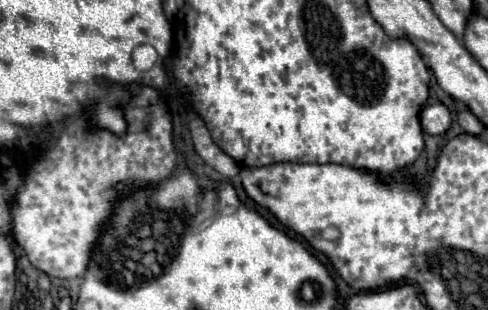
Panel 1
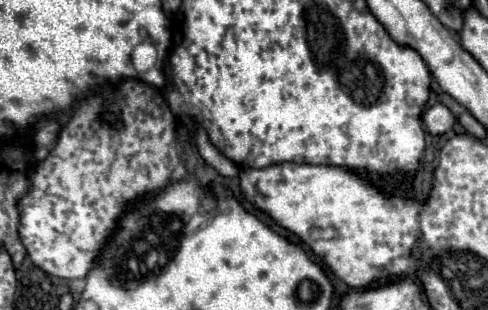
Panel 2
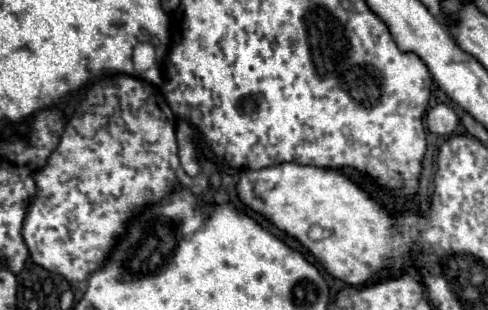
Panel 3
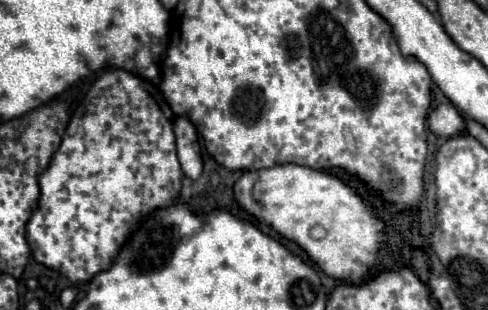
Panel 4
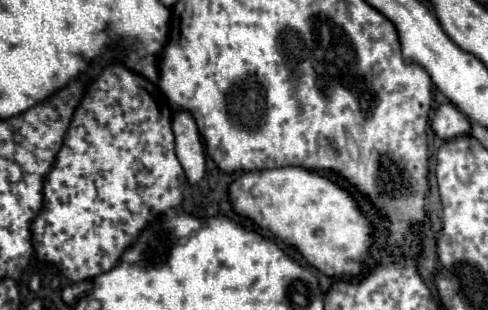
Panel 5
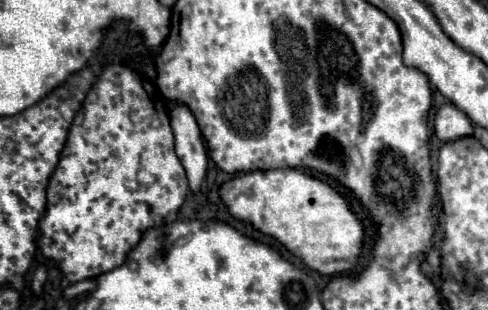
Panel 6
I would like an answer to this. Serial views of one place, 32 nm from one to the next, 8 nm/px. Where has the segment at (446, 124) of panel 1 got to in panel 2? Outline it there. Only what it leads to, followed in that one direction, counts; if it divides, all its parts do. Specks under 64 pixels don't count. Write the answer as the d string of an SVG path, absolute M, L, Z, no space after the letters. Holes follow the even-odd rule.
M436 104L424 112L424 124L430 134L446 134L454 128L454 114L448 106Z

